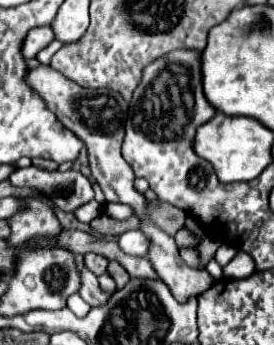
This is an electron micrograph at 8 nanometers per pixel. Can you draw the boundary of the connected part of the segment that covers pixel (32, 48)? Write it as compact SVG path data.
M44 26L44 28L32 28L32 32L28 32L28 36L24 38L22 44L22 56L24 58L34 58L38 50L42 50L46 44L50 44L54 40L52 28Z

